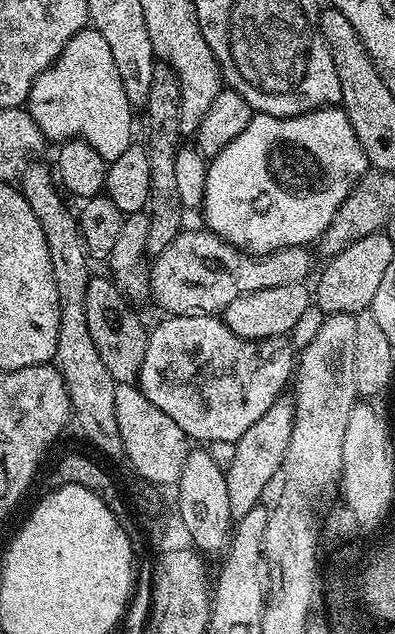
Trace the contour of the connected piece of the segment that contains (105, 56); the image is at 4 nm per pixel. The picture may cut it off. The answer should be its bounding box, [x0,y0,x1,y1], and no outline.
[25,29,133,161]

